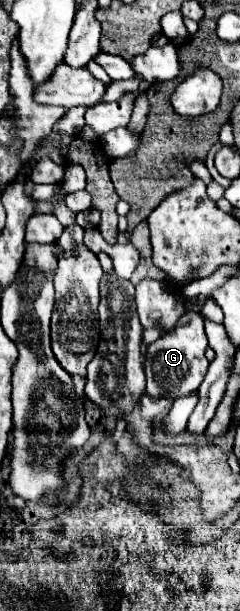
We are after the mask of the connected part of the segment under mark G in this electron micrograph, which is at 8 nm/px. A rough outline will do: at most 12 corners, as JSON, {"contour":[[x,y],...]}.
{"contour":[[200,313],[148,345],[146,395],[182,397],[206,377]]}

